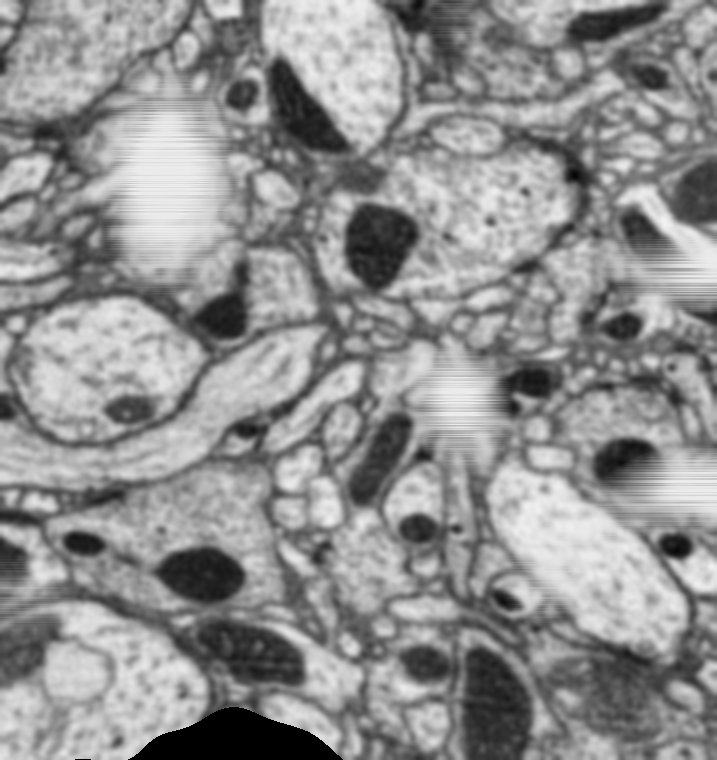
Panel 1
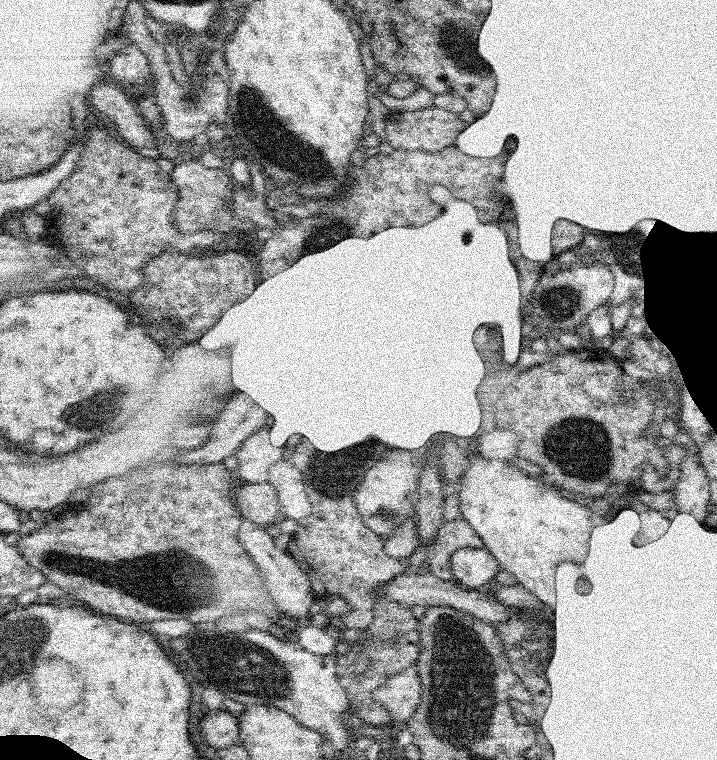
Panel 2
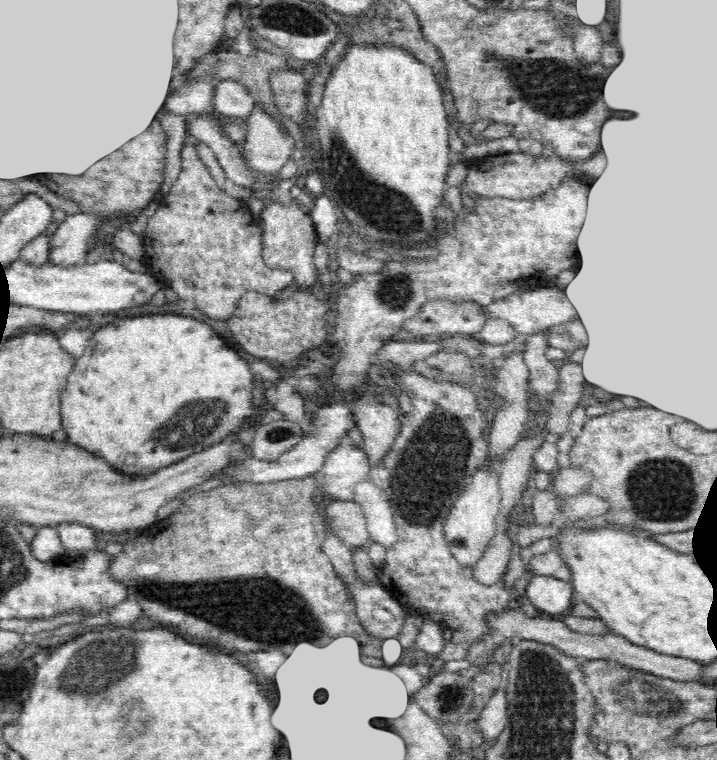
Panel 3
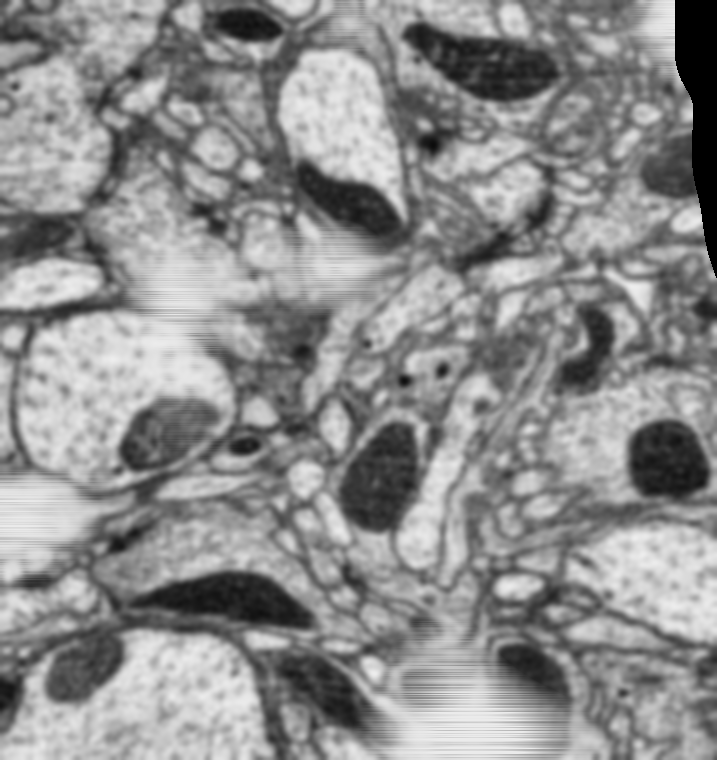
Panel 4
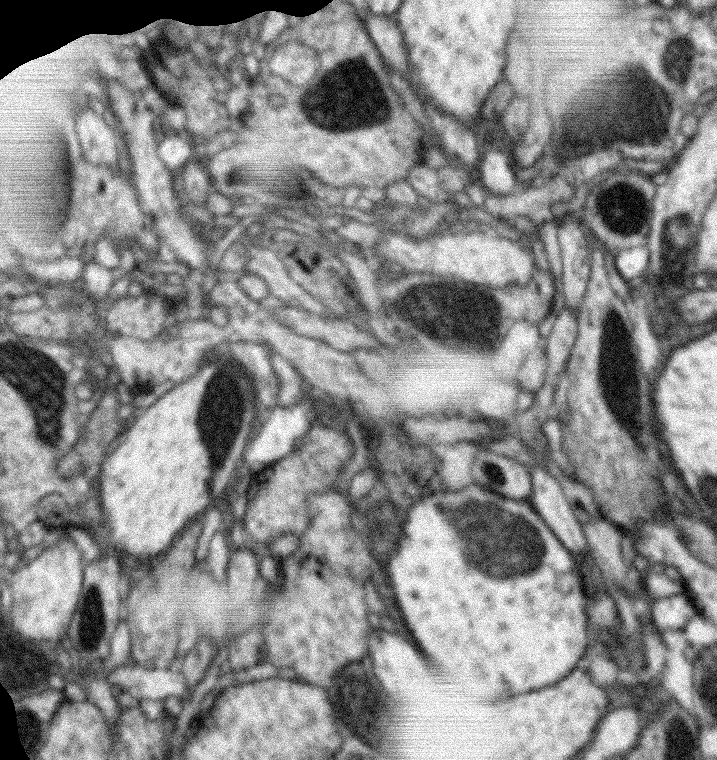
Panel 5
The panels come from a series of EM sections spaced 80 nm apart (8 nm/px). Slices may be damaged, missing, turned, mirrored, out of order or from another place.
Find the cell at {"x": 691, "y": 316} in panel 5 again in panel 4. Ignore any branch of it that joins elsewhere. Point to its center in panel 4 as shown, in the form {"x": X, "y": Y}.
{"x": 295, "y": 722}

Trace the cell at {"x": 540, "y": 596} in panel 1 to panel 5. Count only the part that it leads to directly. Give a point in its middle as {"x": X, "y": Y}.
{"x": 498, "y": 174}

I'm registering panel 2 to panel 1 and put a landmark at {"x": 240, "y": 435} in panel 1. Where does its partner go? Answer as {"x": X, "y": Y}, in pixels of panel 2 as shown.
{"x": 197, "y": 427}

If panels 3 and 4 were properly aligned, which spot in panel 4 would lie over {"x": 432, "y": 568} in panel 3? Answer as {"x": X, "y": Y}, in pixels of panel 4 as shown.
{"x": 387, "y": 570}

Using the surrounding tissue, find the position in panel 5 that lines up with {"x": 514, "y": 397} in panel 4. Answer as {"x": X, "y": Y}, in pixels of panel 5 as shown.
{"x": 320, "y": 218}

